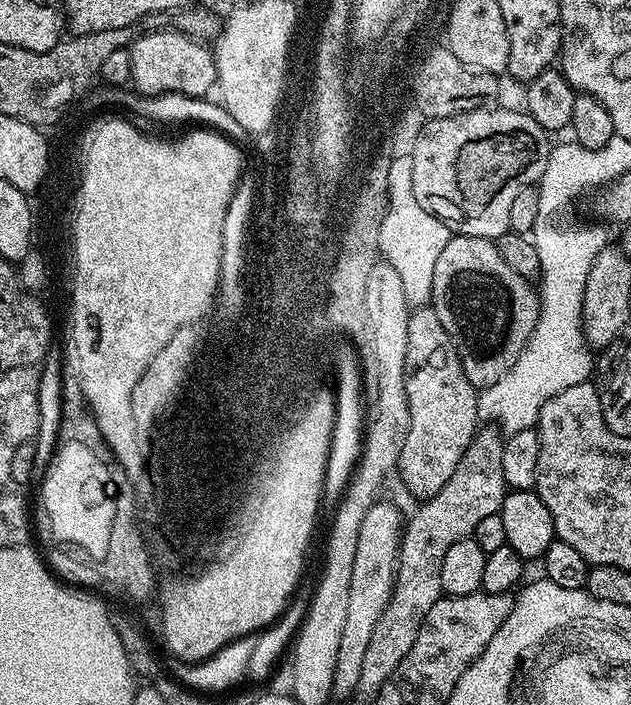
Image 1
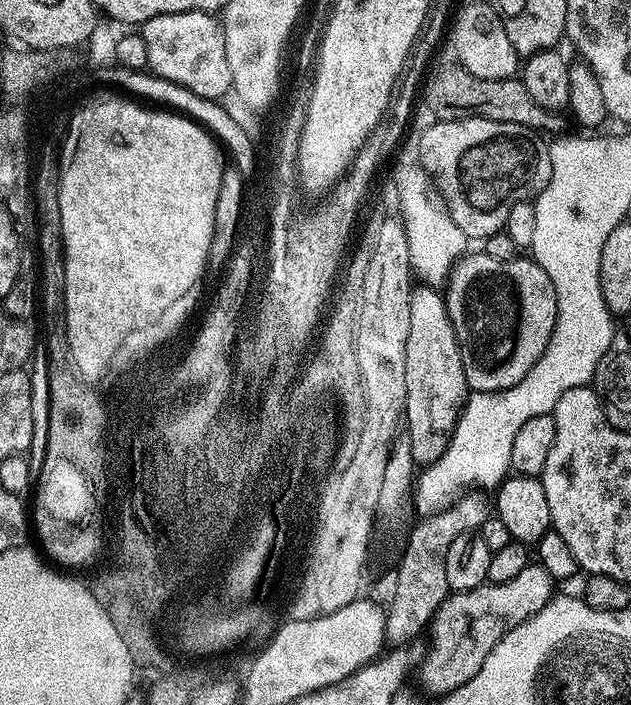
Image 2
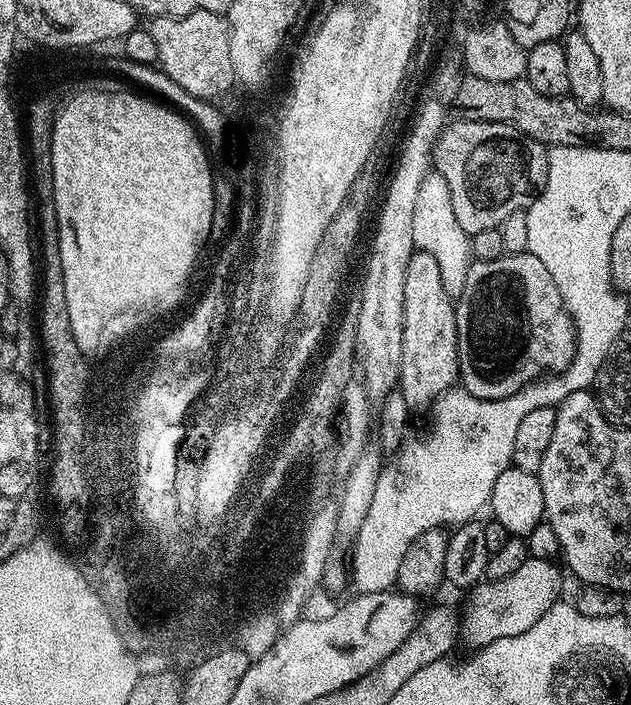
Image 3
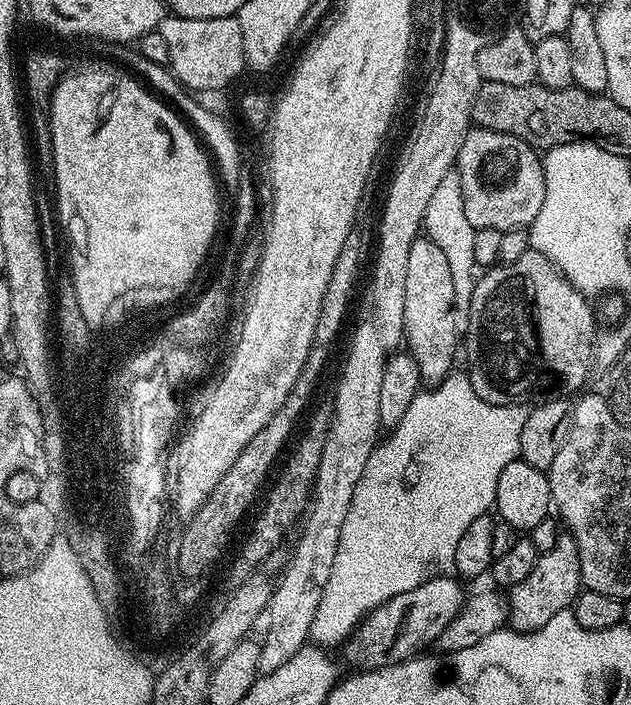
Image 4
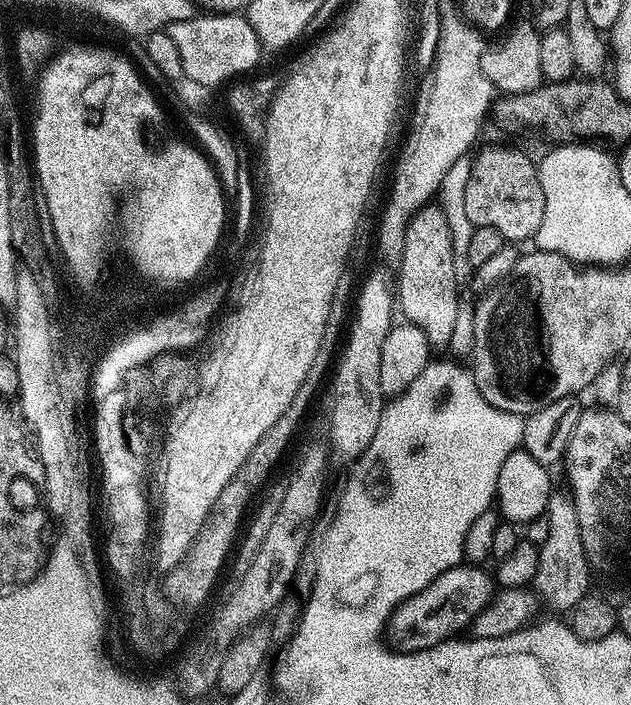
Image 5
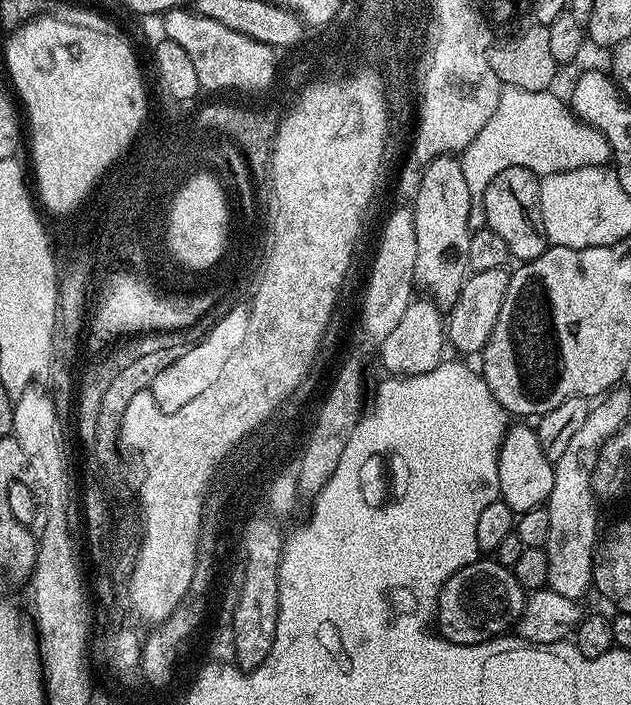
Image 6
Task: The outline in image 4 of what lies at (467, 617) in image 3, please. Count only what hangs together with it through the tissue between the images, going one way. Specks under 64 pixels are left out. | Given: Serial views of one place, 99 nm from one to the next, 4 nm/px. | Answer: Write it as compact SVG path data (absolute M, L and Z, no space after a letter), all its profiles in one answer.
M567 534L557 535L556 544L551 550L537 555L530 576L522 578L522 582L515 584L507 593L511 627L516 632L539 632L542 626L546 626L546 622L550 622L550 618L554 618L554 614L569 611L581 591L580 563L574 538Z

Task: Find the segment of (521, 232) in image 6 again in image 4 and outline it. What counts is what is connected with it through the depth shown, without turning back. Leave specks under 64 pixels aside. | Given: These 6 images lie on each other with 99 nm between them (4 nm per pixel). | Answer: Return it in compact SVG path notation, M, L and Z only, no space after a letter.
M473 127L460 144L454 170L462 186L462 206L469 228L524 230L538 218L542 198L546 198L544 162L541 153L522 138Z

